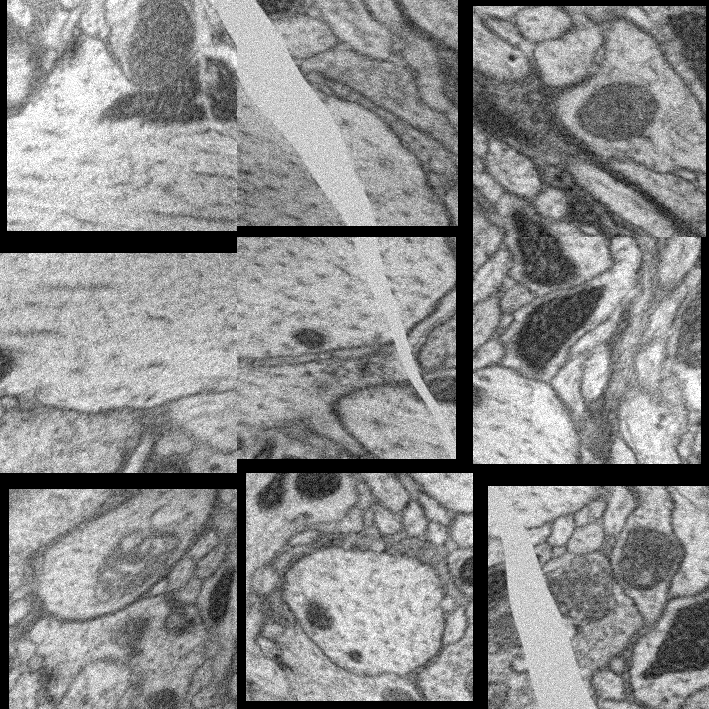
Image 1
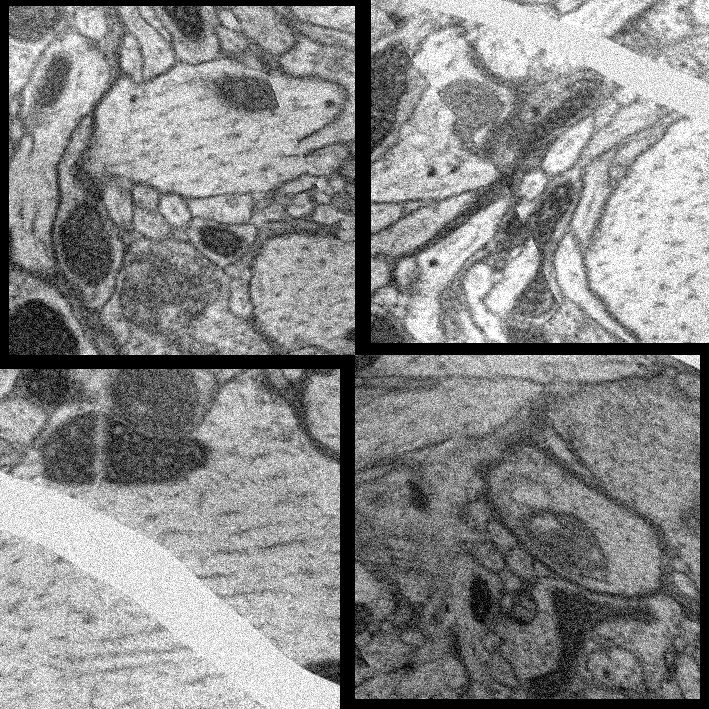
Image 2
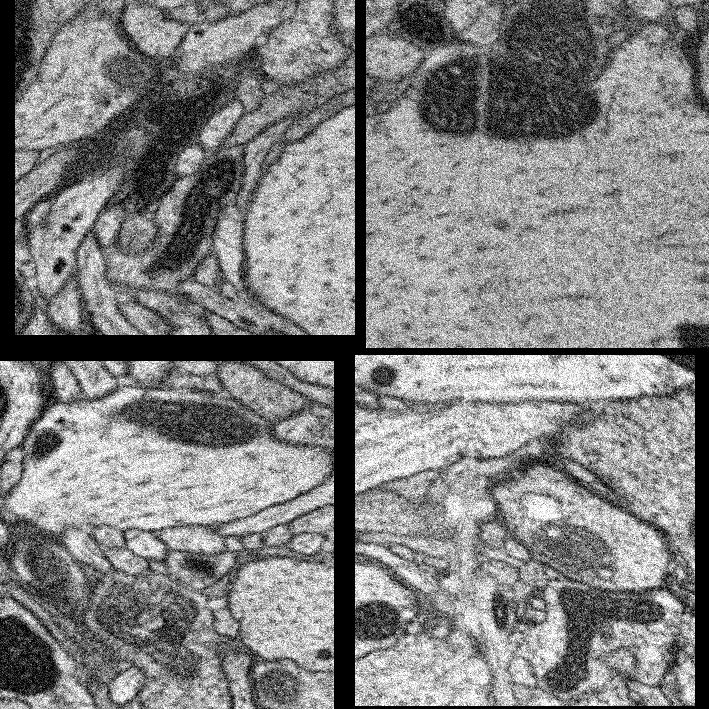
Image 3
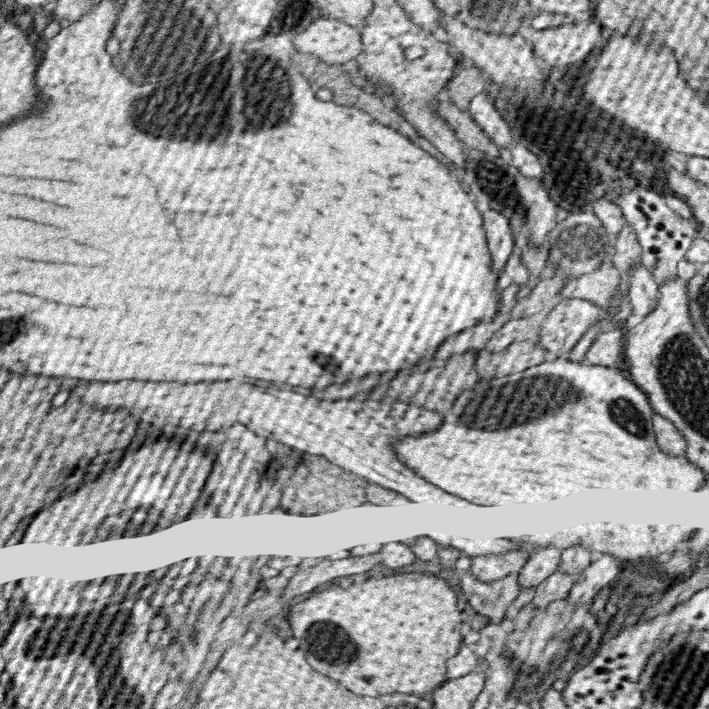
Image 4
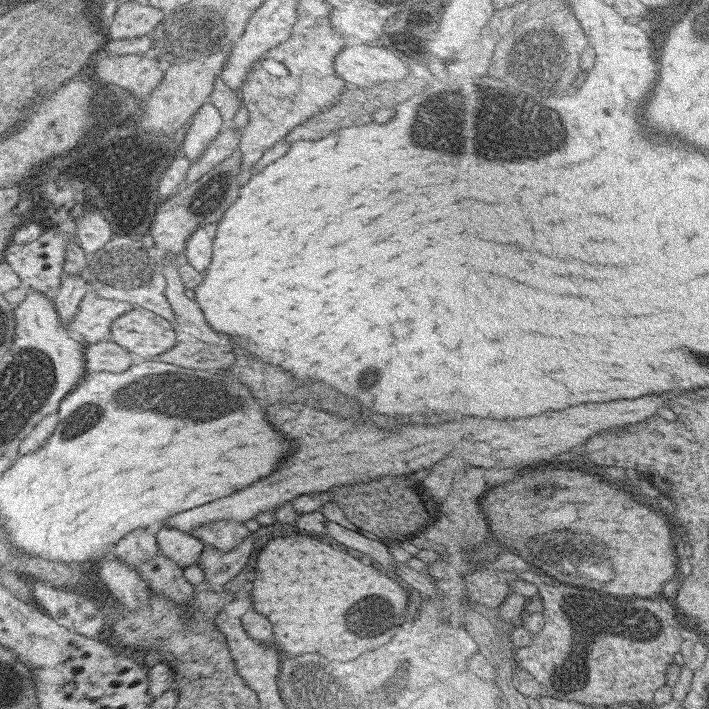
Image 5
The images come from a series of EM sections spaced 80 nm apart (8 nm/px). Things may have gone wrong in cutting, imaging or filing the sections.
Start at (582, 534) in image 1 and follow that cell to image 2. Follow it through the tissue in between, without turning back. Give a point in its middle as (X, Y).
(152, 225)

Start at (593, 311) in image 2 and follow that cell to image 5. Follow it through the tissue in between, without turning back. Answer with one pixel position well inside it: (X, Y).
(199, 250)

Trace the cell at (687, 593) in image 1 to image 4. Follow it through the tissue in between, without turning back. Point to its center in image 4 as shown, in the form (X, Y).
(668, 359)

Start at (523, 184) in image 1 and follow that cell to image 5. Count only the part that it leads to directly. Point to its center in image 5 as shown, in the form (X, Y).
(207, 121)

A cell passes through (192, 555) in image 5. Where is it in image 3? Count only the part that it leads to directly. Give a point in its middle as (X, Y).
(144, 544)

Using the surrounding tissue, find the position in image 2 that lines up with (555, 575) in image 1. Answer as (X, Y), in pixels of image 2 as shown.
(180, 252)

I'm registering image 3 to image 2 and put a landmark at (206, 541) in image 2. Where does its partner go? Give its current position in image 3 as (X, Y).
(592, 194)

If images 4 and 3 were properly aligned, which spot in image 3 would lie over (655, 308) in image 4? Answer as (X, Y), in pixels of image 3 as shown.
(55, 310)

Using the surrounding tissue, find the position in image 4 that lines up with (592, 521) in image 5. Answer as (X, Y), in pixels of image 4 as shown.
(111, 506)

